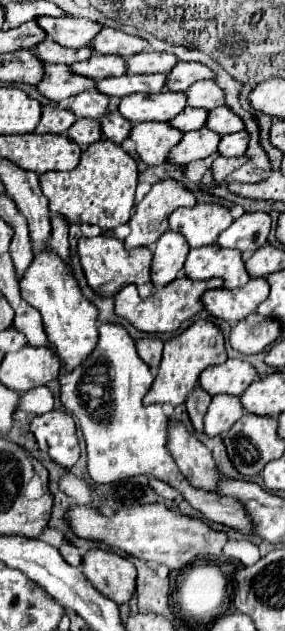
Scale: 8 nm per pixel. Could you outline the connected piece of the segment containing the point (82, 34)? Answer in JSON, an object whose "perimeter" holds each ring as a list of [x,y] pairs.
{"perimeter":[[[38,17],[36,23],[40,25],[40,29],[46,33],[46,37],[50,37],[52,41],[56,41],[62,47],[68,49],[80,49],[86,47],[102,29],[102,25],[96,25],[94,21],[88,19],[76,19],[76,17]]]}

